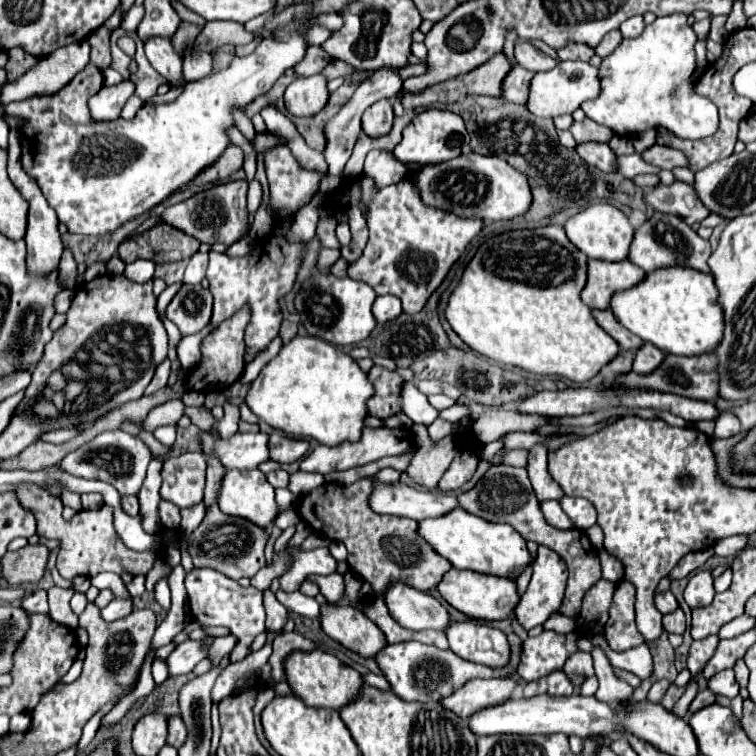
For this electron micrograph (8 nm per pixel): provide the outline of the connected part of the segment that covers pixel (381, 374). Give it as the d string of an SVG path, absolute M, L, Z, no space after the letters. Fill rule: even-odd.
M372 366L368 372L370 384L374 384L374 396L368 400L368 412L376 418L386 418L402 410L400 386L402 378L398 372L386 370L384 366Z

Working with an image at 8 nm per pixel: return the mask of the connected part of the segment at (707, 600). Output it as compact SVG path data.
M698 572L696 576L690 578L690 582L684 590L684 600L688 602L690 608L704 608L704 606L712 604L714 586L712 586L710 572Z

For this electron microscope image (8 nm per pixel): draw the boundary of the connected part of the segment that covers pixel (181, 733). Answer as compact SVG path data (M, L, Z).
M168 716L168 744L180 748L186 740L186 726L180 716Z

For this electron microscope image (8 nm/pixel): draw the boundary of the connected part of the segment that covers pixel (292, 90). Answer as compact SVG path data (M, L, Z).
M316 74L316 76L308 76L308 78L296 78L284 94L284 104L286 110L292 116L314 116L318 114L328 98L328 80L324 74Z

